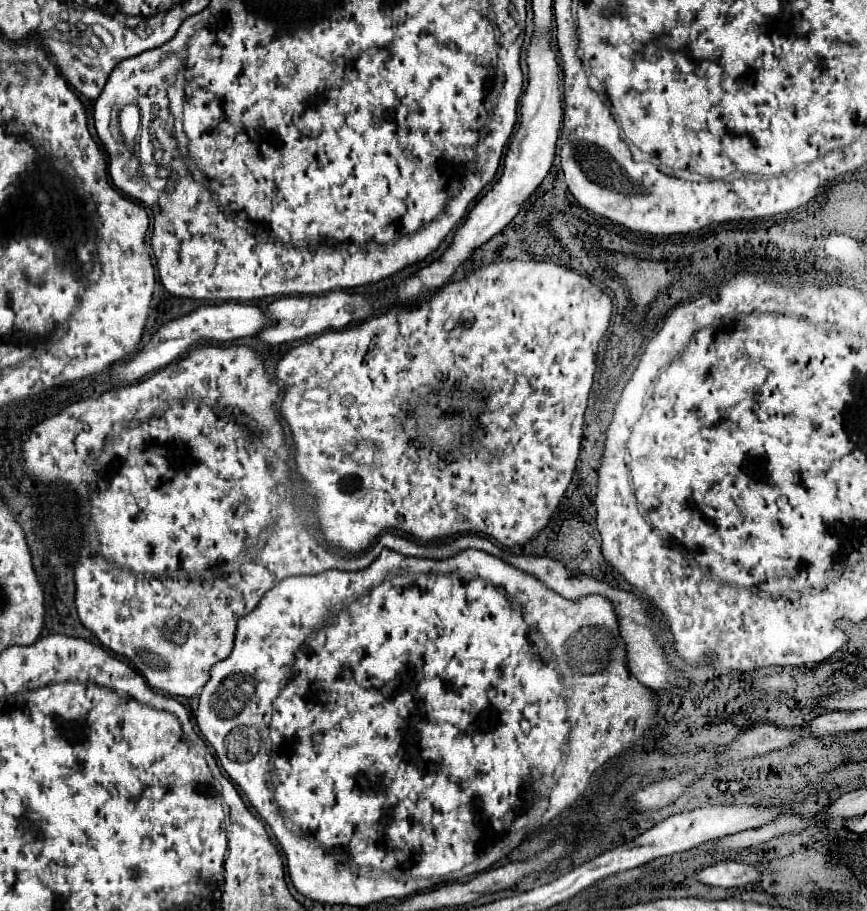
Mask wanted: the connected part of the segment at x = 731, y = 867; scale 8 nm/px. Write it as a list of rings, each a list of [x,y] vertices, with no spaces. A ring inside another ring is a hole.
[[[722,861],[710,867],[704,867],[696,871],[696,879],[704,885],[714,885],[714,887],[744,887],[746,883],[754,881],[758,877],[758,871],[750,865],[736,863],[736,861]]]

